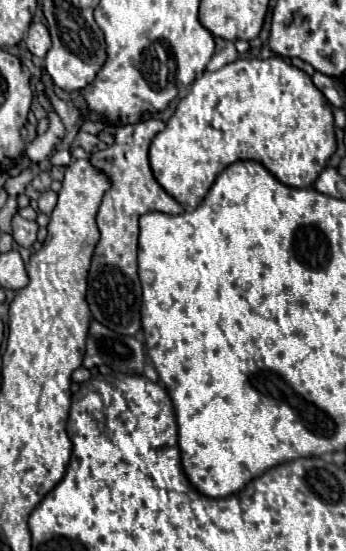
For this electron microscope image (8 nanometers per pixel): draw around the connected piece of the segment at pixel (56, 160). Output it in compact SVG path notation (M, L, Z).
M69 149L55 150L50 157L52 166L67 166L71 161Z

